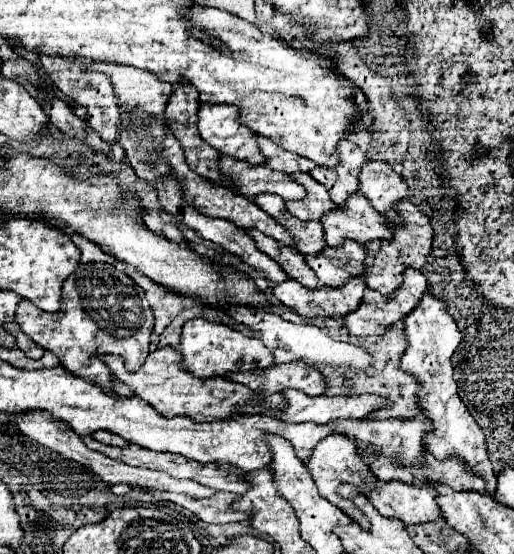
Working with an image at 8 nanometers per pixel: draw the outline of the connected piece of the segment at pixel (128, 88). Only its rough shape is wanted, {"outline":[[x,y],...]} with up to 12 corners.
{"outline":[[94,63],[110,77],[122,113],[162,115],[174,91],[150,71]]}

